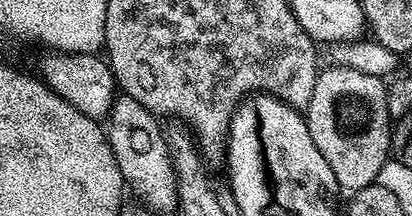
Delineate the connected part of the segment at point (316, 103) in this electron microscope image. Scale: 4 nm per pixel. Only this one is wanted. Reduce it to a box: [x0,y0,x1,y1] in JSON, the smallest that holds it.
[307,66,391,193]

